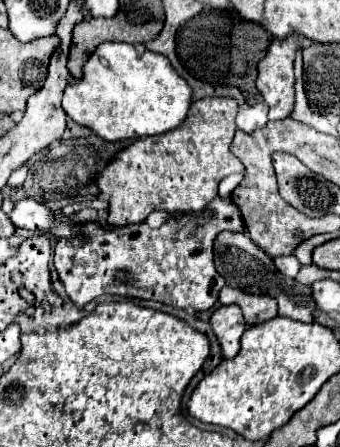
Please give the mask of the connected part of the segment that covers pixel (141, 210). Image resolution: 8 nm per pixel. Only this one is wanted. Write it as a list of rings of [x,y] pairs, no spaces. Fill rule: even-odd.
[[[222,96],[222,98],[200,98],[192,102],[190,112],[186,116],[186,122],[160,136],[148,136],[134,140],[126,148],[114,154],[110,164],[104,168],[104,172],[98,178],[98,186],[104,194],[110,196],[110,210],[108,210],[108,224],[138,224],[144,222],[146,216],[154,210],[164,212],[196,212],[206,206],[206,202],[214,200],[218,196],[218,184],[228,174],[240,174],[244,172],[242,162],[230,152],[230,144],[236,132],[234,118],[238,114],[238,104],[234,98]]]

